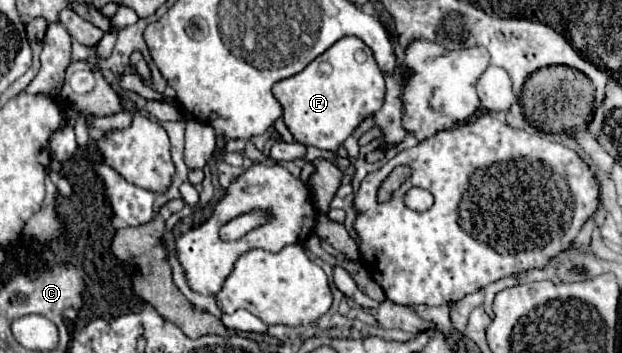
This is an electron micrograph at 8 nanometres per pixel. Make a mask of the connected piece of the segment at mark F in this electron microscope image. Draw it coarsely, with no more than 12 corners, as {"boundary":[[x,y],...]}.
{"boundary":[[342,37],[272,93],[298,143],[342,143],[380,111],[372,49]]}

